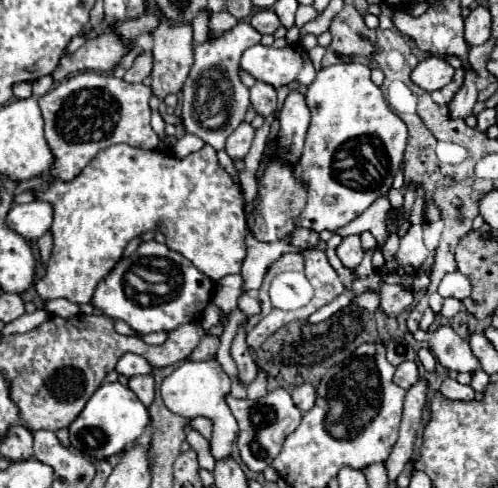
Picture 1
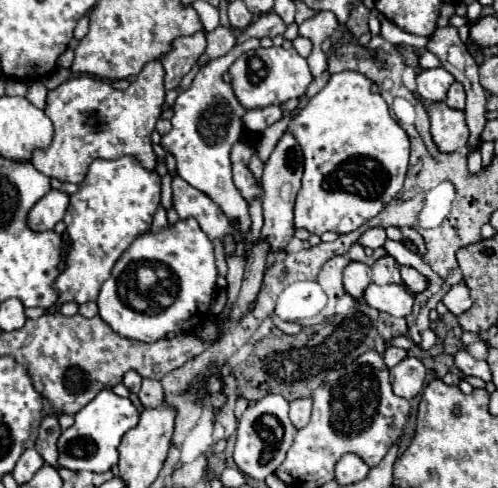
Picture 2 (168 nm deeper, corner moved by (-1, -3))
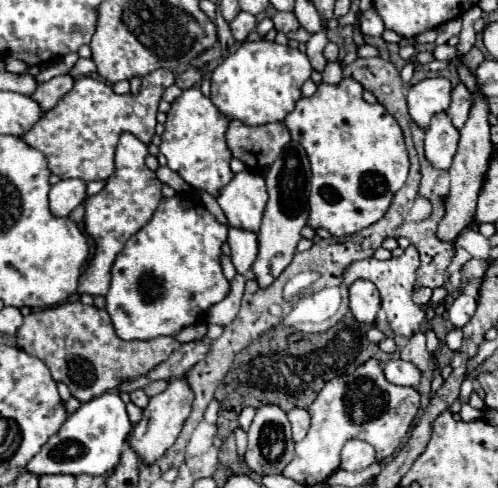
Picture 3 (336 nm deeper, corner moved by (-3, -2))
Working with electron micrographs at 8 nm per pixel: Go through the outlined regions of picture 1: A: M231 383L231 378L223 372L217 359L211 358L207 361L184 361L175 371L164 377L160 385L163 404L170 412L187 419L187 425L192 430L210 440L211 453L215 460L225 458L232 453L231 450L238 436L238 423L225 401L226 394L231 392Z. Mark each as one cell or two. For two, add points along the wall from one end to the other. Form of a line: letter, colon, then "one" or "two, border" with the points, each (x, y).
A: two, border (188, 420), (193, 416), (206, 416), (212, 422), (210, 439)

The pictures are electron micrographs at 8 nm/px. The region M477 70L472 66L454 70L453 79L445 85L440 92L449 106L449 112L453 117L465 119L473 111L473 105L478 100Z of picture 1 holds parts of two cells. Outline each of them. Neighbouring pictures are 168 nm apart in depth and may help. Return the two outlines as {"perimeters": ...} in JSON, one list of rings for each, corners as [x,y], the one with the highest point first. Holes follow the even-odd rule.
{"perimeters":[[[[470,65],[466,67],[463,85],[459,92],[454,95],[453,100],[448,103],[451,116],[460,117],[463,120],[470,116],[473,111],[473,105],[478,100],[477,79],[477,70]]],[[[462,66],[461,69],[454,70],[453,79],[451,79],[451,82],[440,89],[440,92],[442,93],[443,97],[445,97],[444,99],[447,104],[453,100],[454,95],[459,92],[459,89],[463,85],[464,78],[465,68]]]]}

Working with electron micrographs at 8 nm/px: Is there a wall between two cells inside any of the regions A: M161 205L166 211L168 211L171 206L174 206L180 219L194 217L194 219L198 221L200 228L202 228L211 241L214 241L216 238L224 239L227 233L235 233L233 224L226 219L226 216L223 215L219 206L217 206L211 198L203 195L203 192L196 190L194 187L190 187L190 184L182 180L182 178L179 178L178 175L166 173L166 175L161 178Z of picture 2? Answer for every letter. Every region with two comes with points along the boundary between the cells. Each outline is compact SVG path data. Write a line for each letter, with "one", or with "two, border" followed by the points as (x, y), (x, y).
A: two, border (174, 175), (170, 183), (173, 205)

